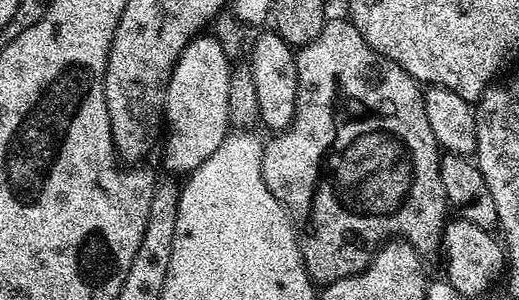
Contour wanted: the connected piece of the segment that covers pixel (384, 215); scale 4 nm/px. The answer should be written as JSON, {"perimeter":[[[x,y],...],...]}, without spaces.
{"perimeter":[[[330,17],[325,23],[323,32],[319,32],[319,36],[315,36],[315,40],[311,40],[311,44],[300,47],[296,51],[296,56],[299,88],[297,89],[293,123],[276,136],[270,137],[273,138],[270,142],[268,140],[264,143],[262,174],[267,188],[288,210],[289,218],[293,222],[293,227],[300,239],[302,260],[305,262],[306,271],[313,282],[328,284],[363,272],[369,267],[373,255],[386,242],[393,239],[410,242],[417,249],[418,254],[422,256],[433,254],[436,250],[438,253],[442,249],[441,238],[445,234],[445,223],[451,207],[443,192],[443,180],[439,176],[442,153],[439,151],[434,133],[431,132],[431,125],[427,122],[422,87],[399,63],[393,62],[379,52],[372,50],[365,37],[359,32],[359,28],[355,28],[355,24],[351,20],[345,19],[344,22],[341,18]]]}

